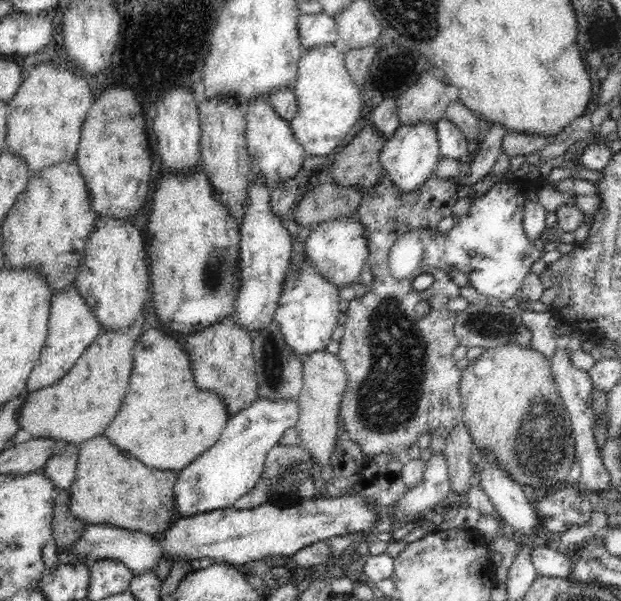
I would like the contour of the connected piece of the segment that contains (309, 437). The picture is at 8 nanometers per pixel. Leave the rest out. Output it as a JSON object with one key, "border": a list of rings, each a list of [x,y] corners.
{"border":[[[326,350],[302,354],[301,361],[303,388],[299,397],[300,411],[296,427],[300,442],[297,445],[310,454],[313,464],[320,466],[320,476],[325,483],[332,476],[330,458],[337,441],[338,415],[347,385],[347,374],[337,355]]]}

